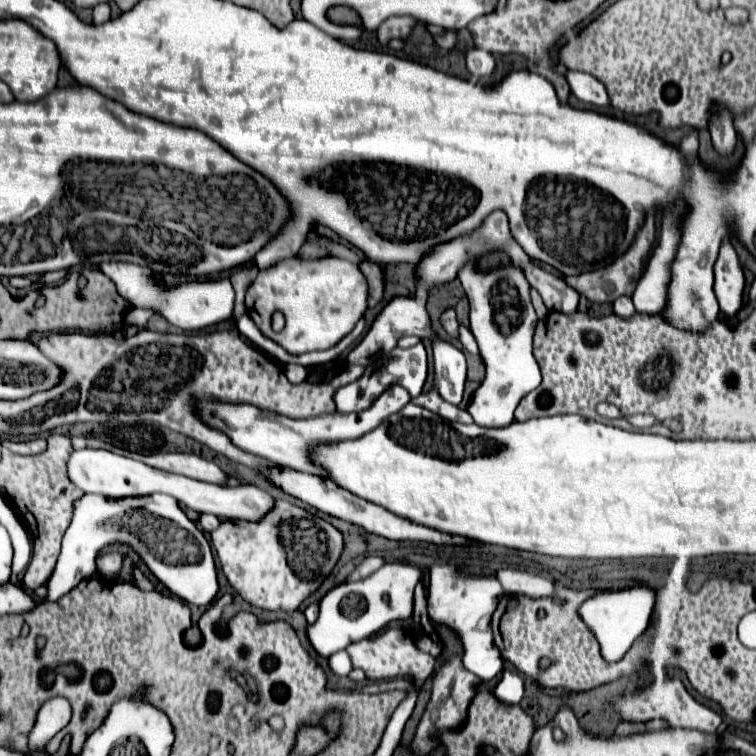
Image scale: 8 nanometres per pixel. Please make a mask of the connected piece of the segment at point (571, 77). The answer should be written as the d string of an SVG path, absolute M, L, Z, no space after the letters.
M568 70L566 72L566 78L568 78L568 84L570 84L572 94L576 94L578 100L582 100L586 104L594 104L598 108L606 108L610 104L604 84L598 82L592 74Z

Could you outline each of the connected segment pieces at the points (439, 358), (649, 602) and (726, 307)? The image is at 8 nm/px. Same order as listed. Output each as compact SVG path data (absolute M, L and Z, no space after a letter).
M434 340L434 362L434 384L440 396L450 404L460 404L466 382L466 358L462 350L454 348L450 342Z
M632 586L626 590L600 592L596 596L586 598L578 606L578 616L588 626L588 630L596 636L600 644L600 654L610 664L622 660L624 654L636 642L636 638L648 628L652 608L654 608L654 590L648 586Z
M728 240L722 244L720 256L714 264L714 292L724 314L732 316L740 310L744 292L744 272Z

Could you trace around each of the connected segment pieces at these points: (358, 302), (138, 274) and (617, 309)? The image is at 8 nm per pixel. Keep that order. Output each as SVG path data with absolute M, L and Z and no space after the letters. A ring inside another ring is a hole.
M288 258L276 266L258 272L256 280L246 292L248 314L256 320L258 328L278 342L290 354L304 354L314 350L326 350L338 344L362 318L366 310L366 280L360 268L342 258L300 260ZM274 310L282 310L286 326L282 332L270 328L270 316Z
M106 262L100 264L100 270L116 284L118 292L124 298L128 298L136 308L152 308L154 312L160 312L170 324L174 324L184 332L202 330L234 318L234 288L228 278L208 280L208 282L186 282L174 288L162 288L152 278L150 268L126 262Z
M622 296L622 298L614 300L612 310L614 310L614 314L620 316L620 318L630 318L630 316L636 312L636 310L634 310L634 304L632 304L632 298L628 298L628 296Z

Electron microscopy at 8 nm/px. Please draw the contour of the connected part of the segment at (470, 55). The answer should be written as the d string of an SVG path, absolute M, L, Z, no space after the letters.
M470 48L466 52L466 66L474 76L488 76L494 70L494 58L482 48Z

